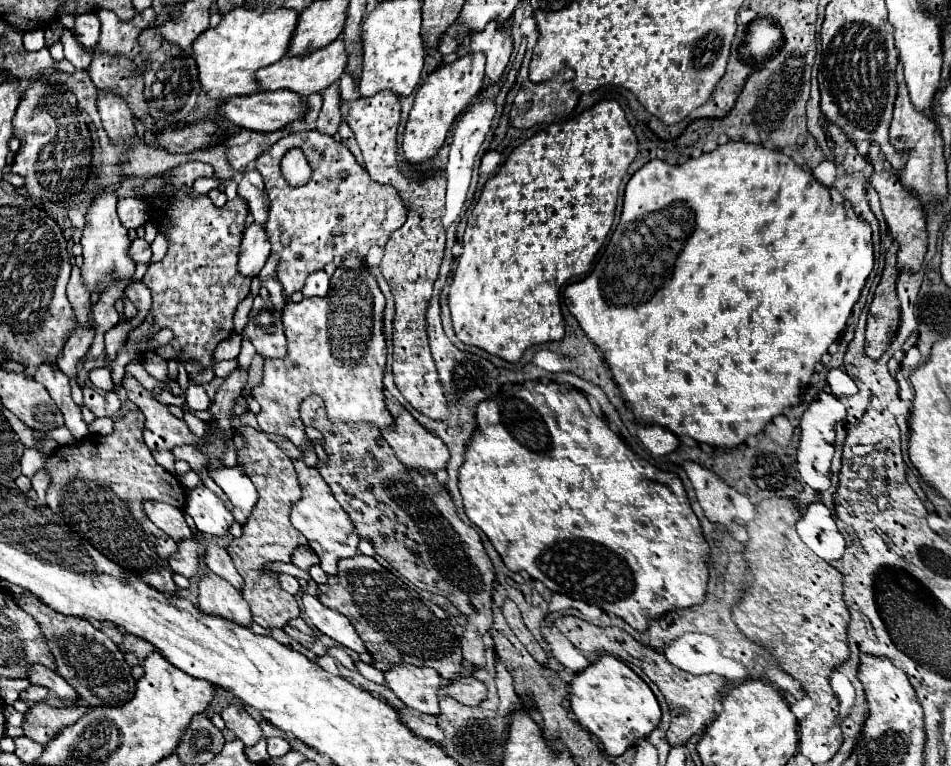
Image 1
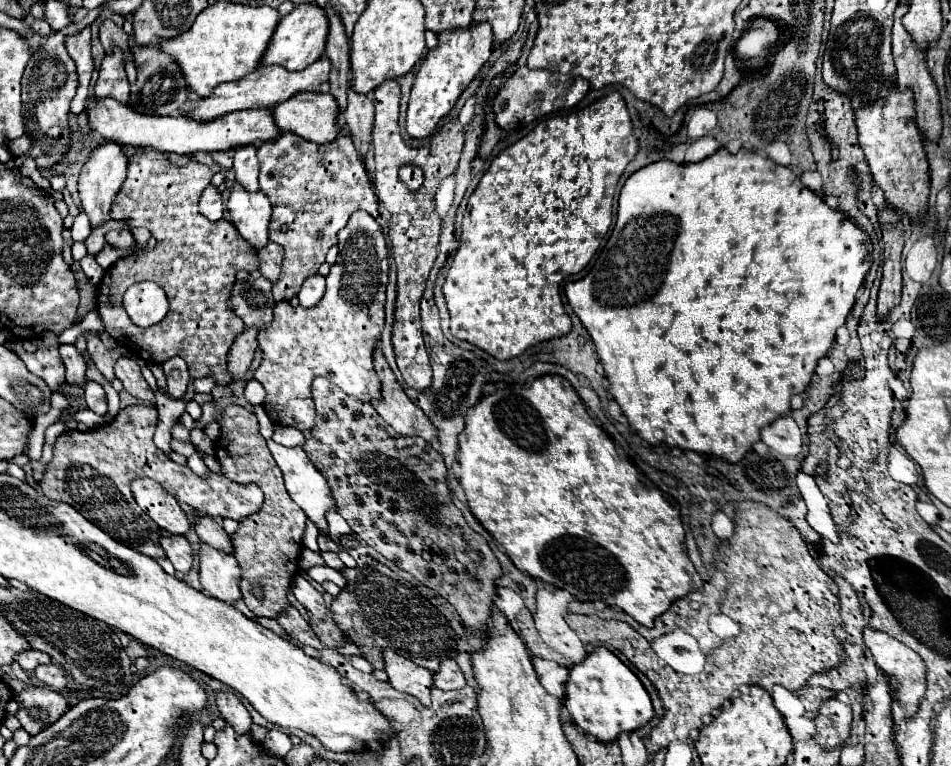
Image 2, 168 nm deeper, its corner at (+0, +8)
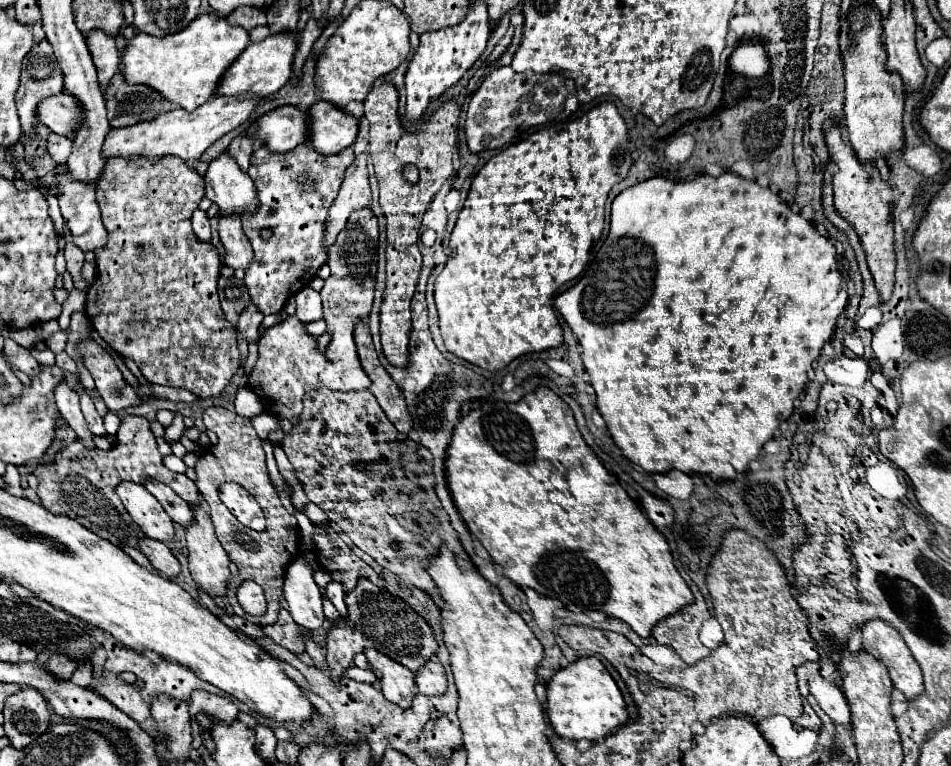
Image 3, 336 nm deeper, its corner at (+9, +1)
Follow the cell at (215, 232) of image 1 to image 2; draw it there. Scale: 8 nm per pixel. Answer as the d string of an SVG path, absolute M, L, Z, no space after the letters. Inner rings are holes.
M158 150L136 152L130 158L128 176L114 198L110 216L112 220L126 220L128 230L136 226L146 226L156 238L156 246L150 252L140 252L136 256L120 258L112 268L108 268L96 288L96 306L98 306L98 314L104 322L106 332L126 350L130 350L132 356L142 358L146 362L156 362L156 364L164 364L172 356L182 356L188 364L190 378L212 376L216 384L228 386L232 384L232 376L228 372L228 350L234 338L242 334L242 330L246 328L242 326L242 320L228 308L230 286L234 284L238 270L256 270L258 260L254 258L254 250L250 250L250 244L238 234L232 222L226 222L226 220L210 222L198 212L200 194L204 192L204 187L211 183L212 176L219 171L220 166L216 163L206 165L196 160L188 162L186 166L174 166L170 164L168 154L158 152ZM142 280L156 282L166 292L168 302L170 302L170 310L166 318L160 324L150 326L146 330L134 326L122 306L124 292L132 284L142 282Z

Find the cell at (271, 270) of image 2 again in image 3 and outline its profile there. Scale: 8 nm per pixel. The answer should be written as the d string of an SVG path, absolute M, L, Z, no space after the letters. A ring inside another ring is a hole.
M221 217L219 237L225 245L225 265L245 271L253 261L253 249L249 245L249 239L245 239L241 221L233 221L233 217Z

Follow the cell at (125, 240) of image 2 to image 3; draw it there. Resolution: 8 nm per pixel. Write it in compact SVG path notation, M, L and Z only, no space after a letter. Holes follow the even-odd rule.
M69 173L59 179L61 215L73 233L73 243L81 251L95 251L107 245L107 231L95 199L95 187L73 181Z

